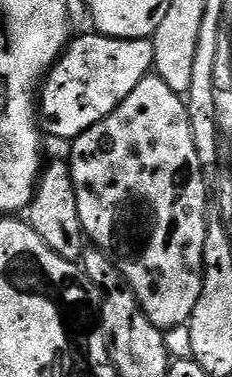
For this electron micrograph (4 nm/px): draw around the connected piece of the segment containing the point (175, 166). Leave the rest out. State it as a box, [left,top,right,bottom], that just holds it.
[69,76,209,332]

